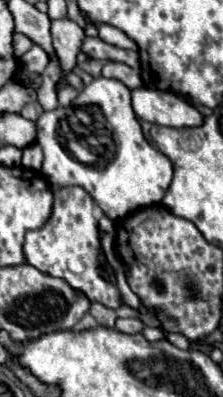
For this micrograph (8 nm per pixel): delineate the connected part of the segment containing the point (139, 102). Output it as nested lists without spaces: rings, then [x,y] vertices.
[[[135,88],[131,92],[131,100],[135,114],[151,124],[161,124],[171,128],[203,126],[203,114],[175,94],[149,88]]]

